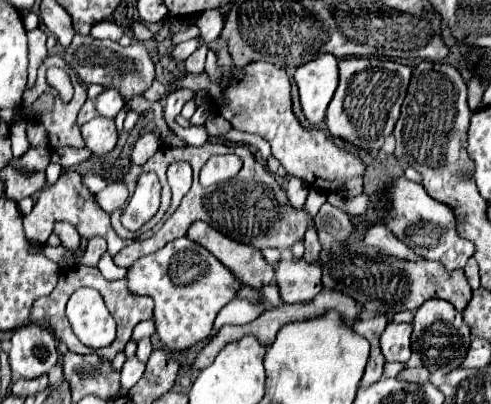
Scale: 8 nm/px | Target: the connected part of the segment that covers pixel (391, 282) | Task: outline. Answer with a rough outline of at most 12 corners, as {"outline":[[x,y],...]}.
{"outline":[[348,240],[320,252],[322,284],[364,314],[440,298],[464,312],[464,270]]}

